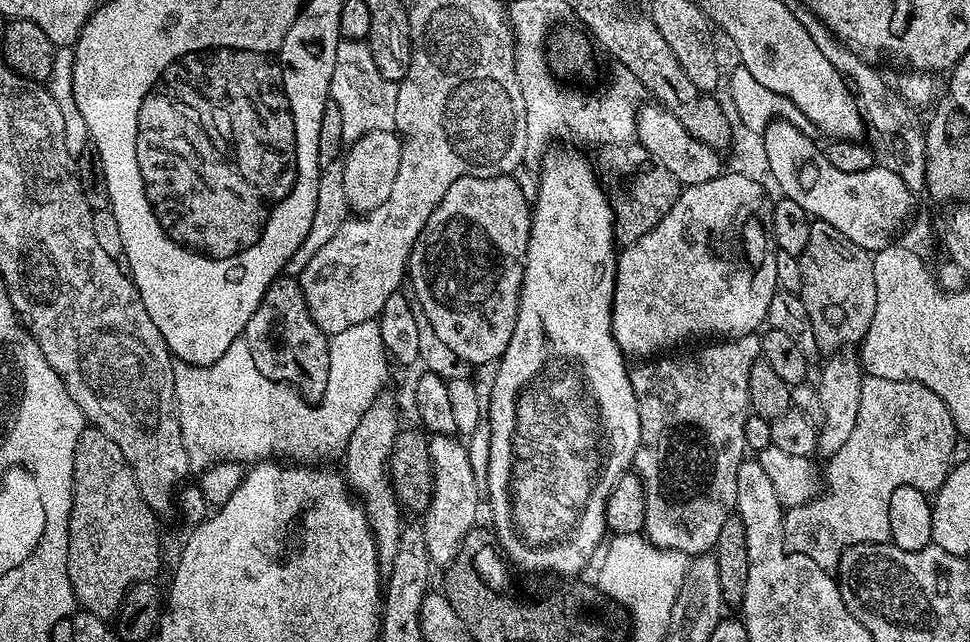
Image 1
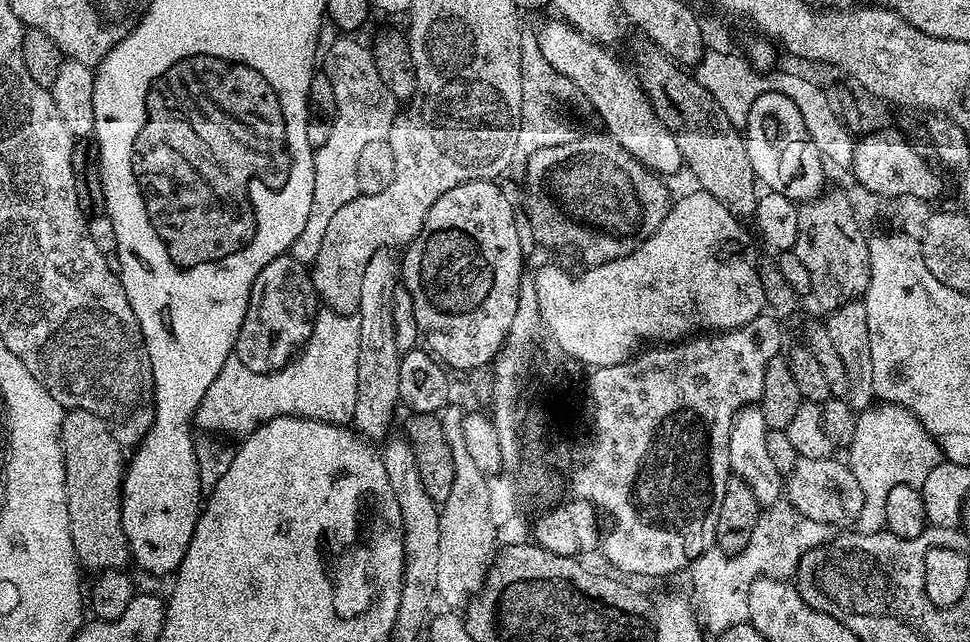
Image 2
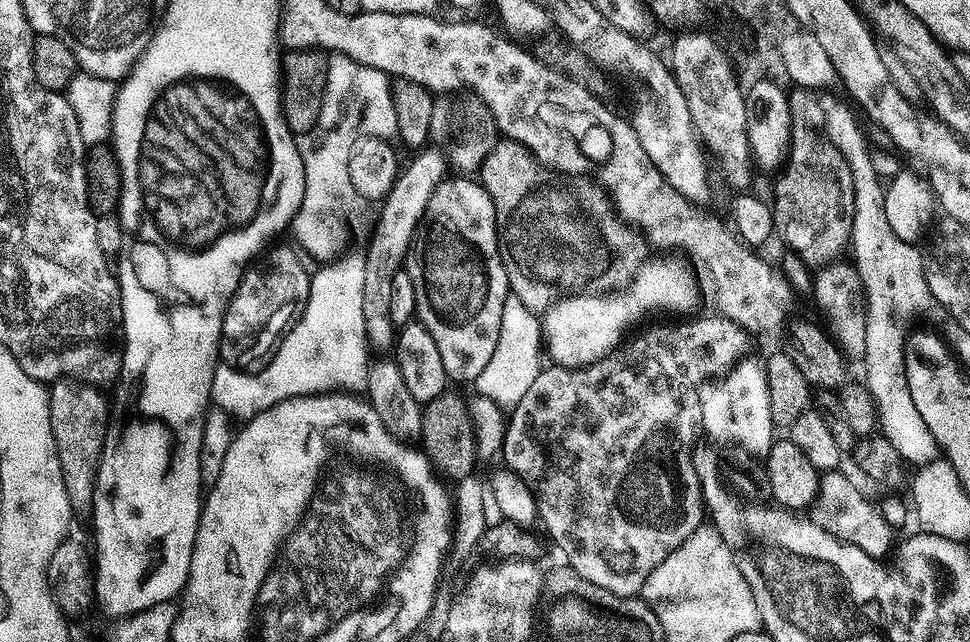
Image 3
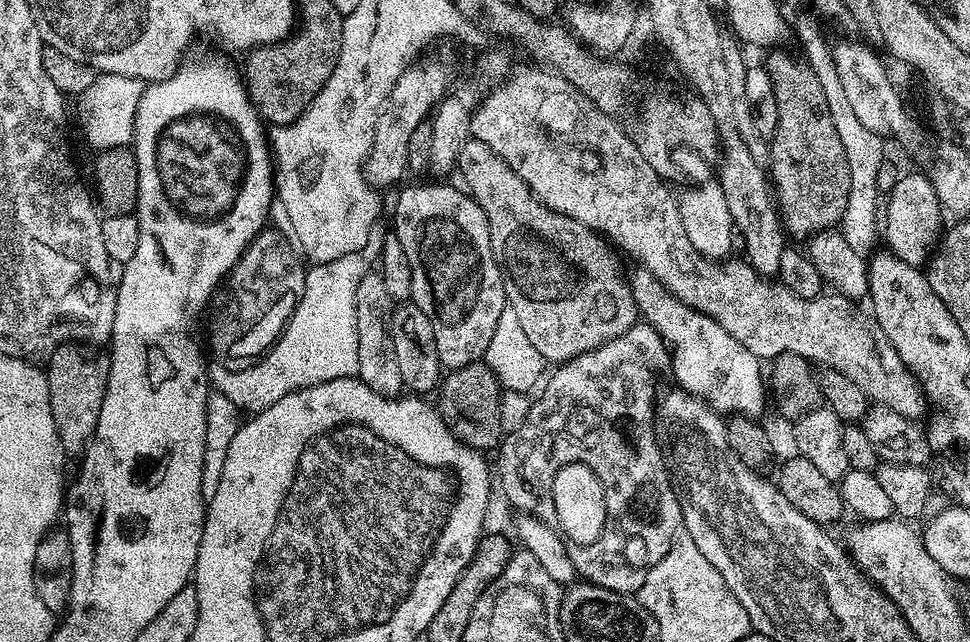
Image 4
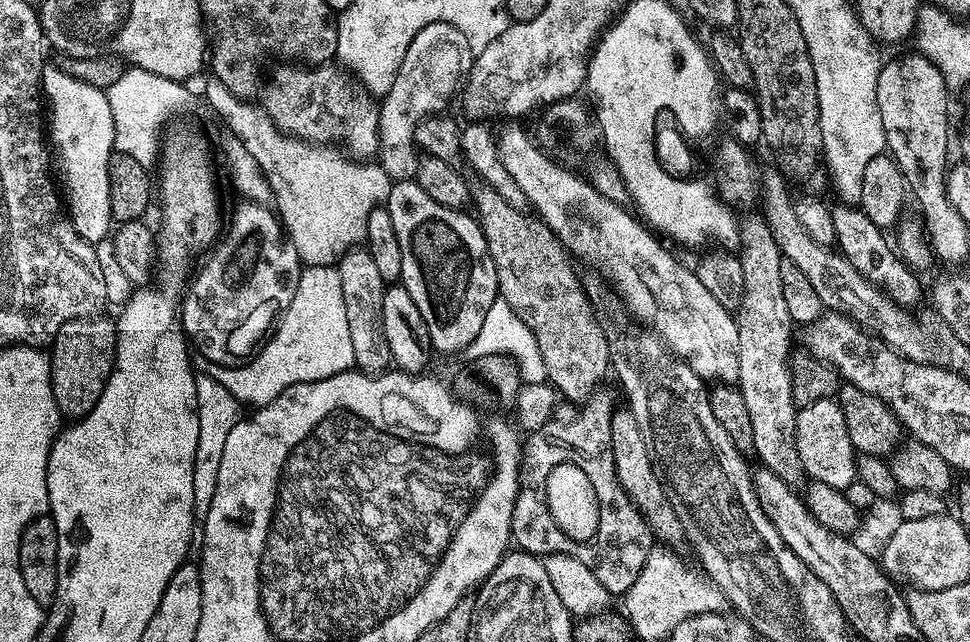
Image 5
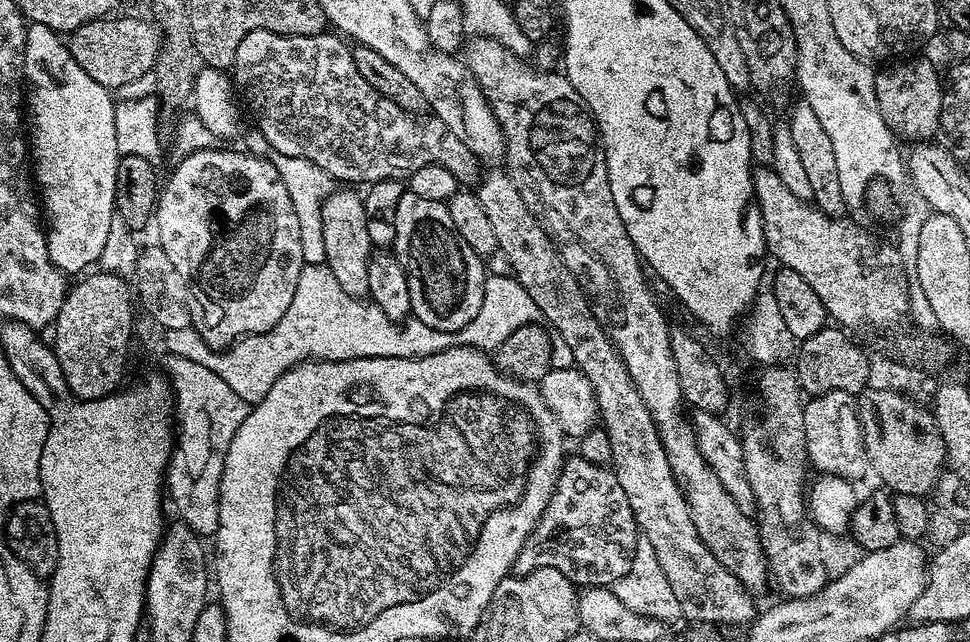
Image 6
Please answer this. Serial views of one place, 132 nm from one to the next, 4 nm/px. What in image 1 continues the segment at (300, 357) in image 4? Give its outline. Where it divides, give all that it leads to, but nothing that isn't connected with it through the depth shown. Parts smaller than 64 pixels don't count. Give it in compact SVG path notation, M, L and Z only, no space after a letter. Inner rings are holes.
M367 320L366 322L358 322L358 326L350 326L350 330L342 330L342 334L331 337L328 341L328 349L330 350L330 374L326 378L326 390L322 394L322 398L317 404L303 400L299 392L288 384L279 384L277 380L266 378L266 374L262 374L258 370L258 366L254 366L254 358L250 354L250 346L244 339L230 342L230 348L226 350L220 358L213 364L185 364L177 363L174 367L174 394L176 395L176 417L180 423L182 430L182 442L186 446L186 454L188 455L188 467L193 473L199 474L204 469L221 464L222 462L238 462L245 466L251 466L257 462L264 462L269 457L276 458L281 452L283 459L288 462L295 462L300 466L312 466L317 462L328 462L331 456L339 457L343 453L344 448L348 444L350 434L354 434L354 428L358 426L358 418L362 418L362 414L366 414L366 410L376 401L377 396L385 391L384 383L388 380L388 364L390 365L390 357L384 350L382 342L382 330L376 320Z

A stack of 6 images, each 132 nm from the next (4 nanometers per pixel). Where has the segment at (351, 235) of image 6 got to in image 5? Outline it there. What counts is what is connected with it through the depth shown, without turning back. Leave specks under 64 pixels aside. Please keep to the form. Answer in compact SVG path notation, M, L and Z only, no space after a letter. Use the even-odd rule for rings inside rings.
M349 250L340 257L338 261L338 271L340 273L340 285L342 286L342 298L346 306L346 322L350 326L350 342L358 342L362 348L358 356L354 356L355 362L362 360L361 372L369 374L379 374L389 371L384 364L386 354L380 352L370 352L374 348L374 342L380 338L382 326L382 298L386 282L382 274L378 274L374 266L374 258L366 250Z

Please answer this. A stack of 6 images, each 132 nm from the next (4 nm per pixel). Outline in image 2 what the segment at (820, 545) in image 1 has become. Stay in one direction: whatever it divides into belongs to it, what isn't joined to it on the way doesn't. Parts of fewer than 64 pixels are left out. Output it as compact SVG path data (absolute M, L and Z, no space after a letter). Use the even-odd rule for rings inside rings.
M880 402L863 409L855 424L854 438L848 447L846 462L862 487L863 504L856 526L862 534L885 529L886 497L896 485L921 487L929 471L942 461L936 440L919 418L900 404ZM779 500L761 509L750 540L739 553L744 556L744 564L748 564L748 576L753 575L757 579L789 579L802 556L820 545L828 544L835 536L833 525L807 518L787 500Z

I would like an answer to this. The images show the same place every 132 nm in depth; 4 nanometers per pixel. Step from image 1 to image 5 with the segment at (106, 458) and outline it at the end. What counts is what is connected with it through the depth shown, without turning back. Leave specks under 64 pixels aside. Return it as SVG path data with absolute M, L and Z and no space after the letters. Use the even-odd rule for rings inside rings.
M89 314L79 320L68 320L51 337L50 359L52 361L52 389L54 402L58 402L61 413L68 418L85 416L102 398L102 390L110 378L112 369L116 366L116 320L100 316L104 314Z

